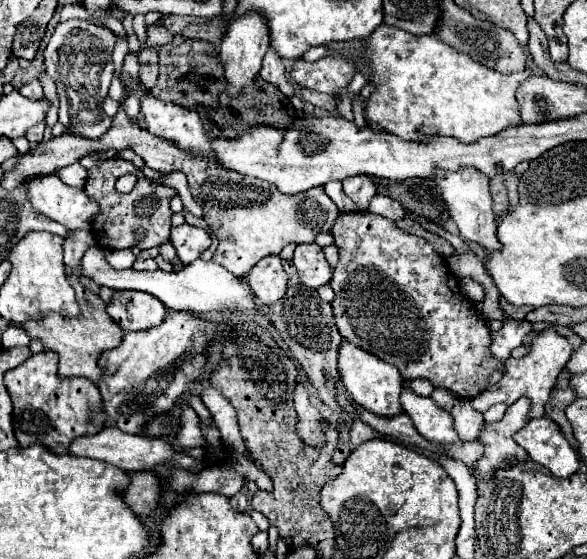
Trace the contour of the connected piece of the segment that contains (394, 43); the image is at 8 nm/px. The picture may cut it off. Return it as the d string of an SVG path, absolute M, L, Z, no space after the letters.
M380 24L366 40L364 40L364 60L370 62L368 82L374 86L374 94L370 94L368 106L364 110L364 118L368 124L378 124L386 132L392 132L404 140L418 140L424 134L436 136L452 136L464 142L476 142L484 136L494 136L496 132L520 124L520 112L516 102L516 88L531 76L530 70L500 76L500 72L492 72L482 64L472 62L472 58L464 52L454 50L438 36L414 36L396 26Z

